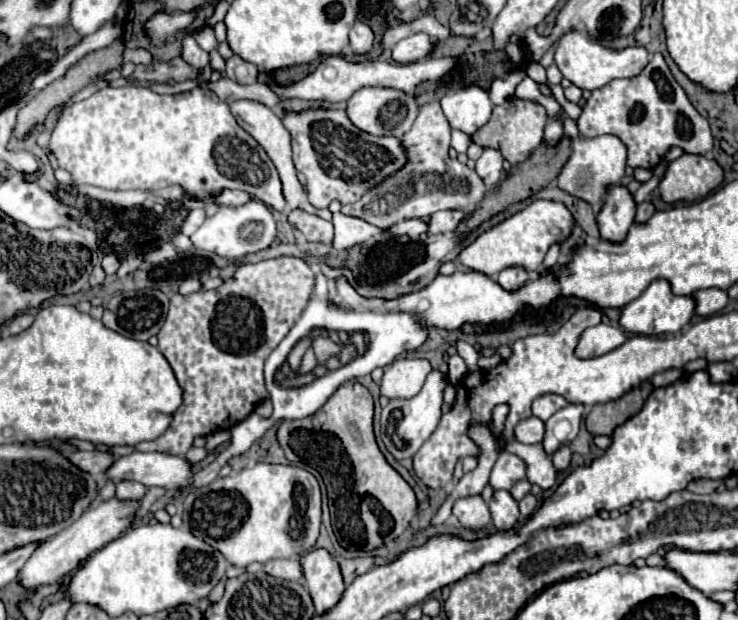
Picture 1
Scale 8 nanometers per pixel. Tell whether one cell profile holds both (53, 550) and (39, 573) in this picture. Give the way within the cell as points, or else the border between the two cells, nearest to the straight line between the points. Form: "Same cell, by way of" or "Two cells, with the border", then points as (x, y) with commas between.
Same cell, by way of (47, 560)

